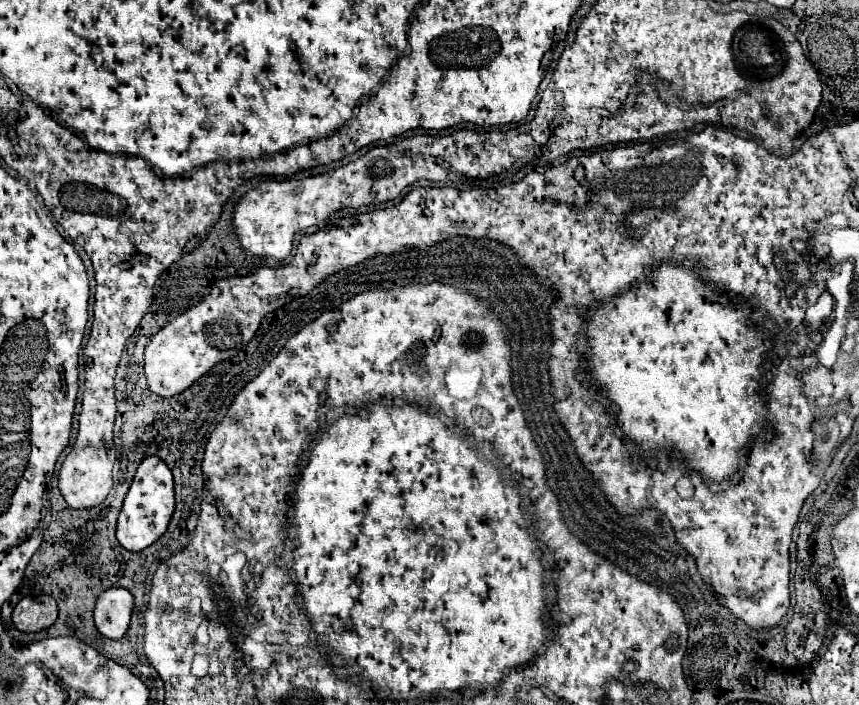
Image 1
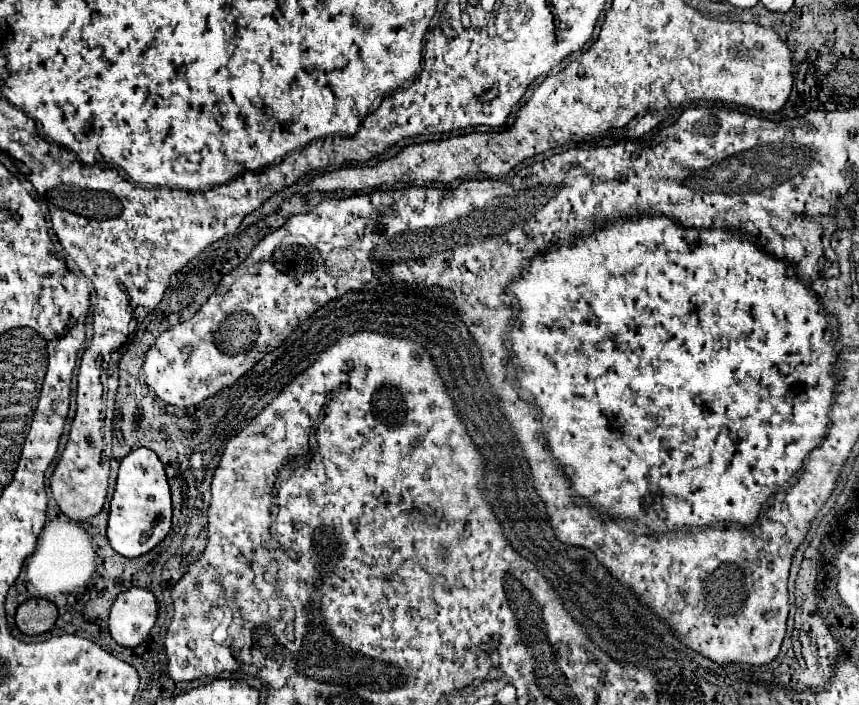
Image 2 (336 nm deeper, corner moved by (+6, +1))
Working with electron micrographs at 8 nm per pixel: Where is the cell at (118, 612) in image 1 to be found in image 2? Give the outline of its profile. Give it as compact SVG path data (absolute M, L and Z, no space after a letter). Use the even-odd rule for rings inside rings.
M128 588L110 608L110 634L120 646L134 648L148 638L156 622L156 598L150 590Z

